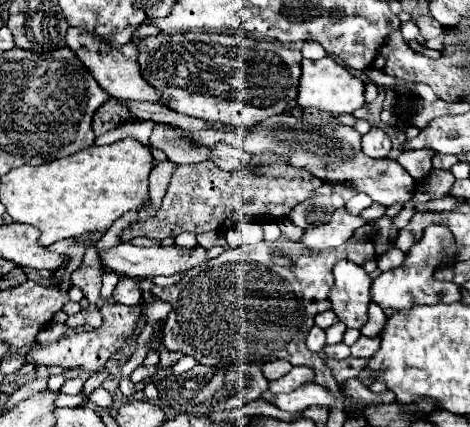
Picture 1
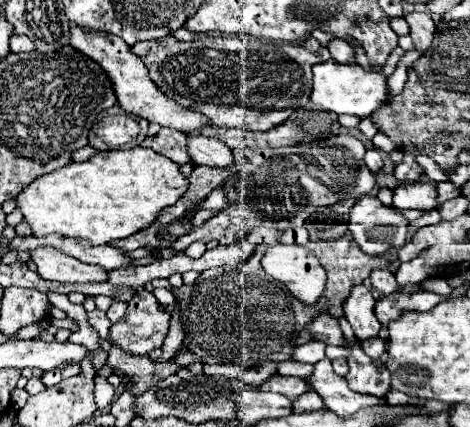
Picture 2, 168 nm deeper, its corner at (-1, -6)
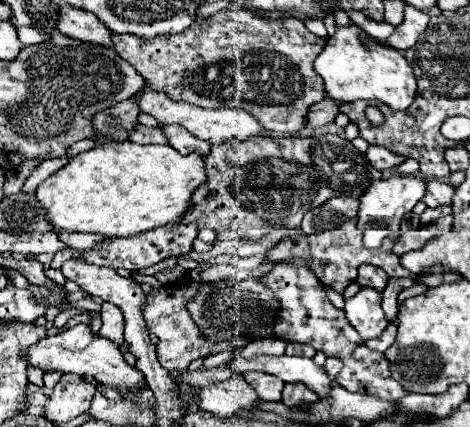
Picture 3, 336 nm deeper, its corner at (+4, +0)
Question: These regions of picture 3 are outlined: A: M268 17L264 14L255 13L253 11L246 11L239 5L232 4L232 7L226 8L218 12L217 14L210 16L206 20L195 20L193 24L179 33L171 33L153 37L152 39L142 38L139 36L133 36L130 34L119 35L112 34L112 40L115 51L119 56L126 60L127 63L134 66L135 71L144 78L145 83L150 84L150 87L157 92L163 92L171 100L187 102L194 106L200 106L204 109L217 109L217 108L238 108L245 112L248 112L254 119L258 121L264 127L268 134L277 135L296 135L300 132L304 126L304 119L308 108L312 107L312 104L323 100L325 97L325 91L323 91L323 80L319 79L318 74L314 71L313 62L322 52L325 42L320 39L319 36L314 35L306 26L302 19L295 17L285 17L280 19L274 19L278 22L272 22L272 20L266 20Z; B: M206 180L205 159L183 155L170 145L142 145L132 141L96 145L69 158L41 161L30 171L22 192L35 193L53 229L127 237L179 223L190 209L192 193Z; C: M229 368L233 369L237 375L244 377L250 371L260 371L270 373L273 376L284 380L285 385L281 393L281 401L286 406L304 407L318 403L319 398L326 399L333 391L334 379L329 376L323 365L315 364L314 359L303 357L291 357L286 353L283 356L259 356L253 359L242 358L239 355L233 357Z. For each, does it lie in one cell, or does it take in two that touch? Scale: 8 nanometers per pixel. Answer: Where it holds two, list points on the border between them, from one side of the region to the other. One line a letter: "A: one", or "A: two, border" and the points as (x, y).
A: one
B: two, border (69, 158), (61, 167), (45, 178), (34, 189), (35, 192)
C: two, border (285, 383), (302, 382), (319, 397)

